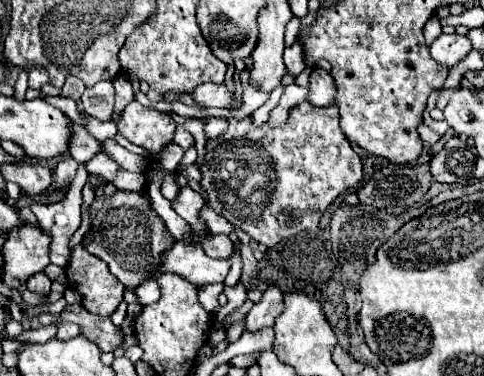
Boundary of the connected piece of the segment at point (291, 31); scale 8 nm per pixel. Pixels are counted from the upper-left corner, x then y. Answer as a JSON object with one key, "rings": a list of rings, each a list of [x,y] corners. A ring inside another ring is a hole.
{"rings":[[[292,17],[292,19],[288,21],[288,25],[286,25],[286,45],[288,45],[288,47],[296,41],[298,27],[300,27],[300,17]]]}

